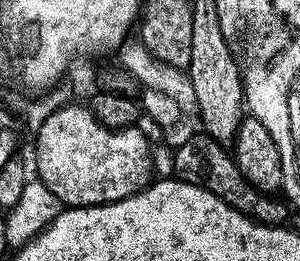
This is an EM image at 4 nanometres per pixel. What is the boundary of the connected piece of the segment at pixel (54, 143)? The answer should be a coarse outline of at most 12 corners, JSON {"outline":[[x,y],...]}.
{"outline":[[64,103],[34,137],[37,179],[67,208],[153,180],[142,127]]}

